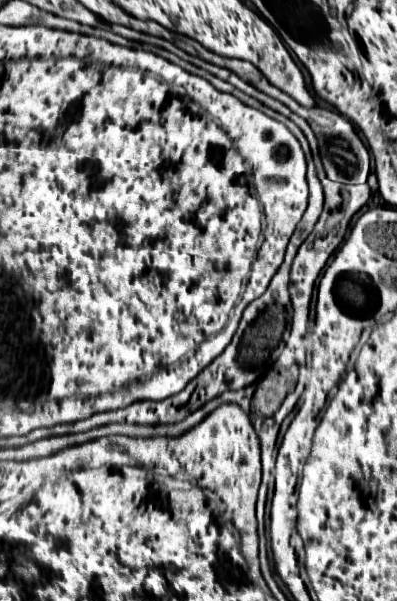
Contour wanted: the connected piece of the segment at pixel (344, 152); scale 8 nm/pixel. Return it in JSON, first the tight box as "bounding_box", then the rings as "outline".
{"bounding_box":[264,83,370,183],"outline":[[[268,83],[268,87],[270,89],[266,89],[264,93],[270,91],[268,93],[270,97],[282,101],[296,115],[304,117],[310,123],[310,127],[312,127],[312,131],[314,131],[314,135],[318,139],[318,145],[320,145],[320,155],[322,155],[322,163],[324,163],[324,169],[326,169],[328,179],[338,181],[338,183],[366,183],[368,171],[370,171],[370,153],[364,147],[364,143],[360,141],[354,125],[344,115],[340,115],[336,111],[330,111],[330,109],[322,109],[322,107],[312,107],[312,109],[300,107],[288,93],[280,91],[278,87],[272,87],[270,83]]]}

